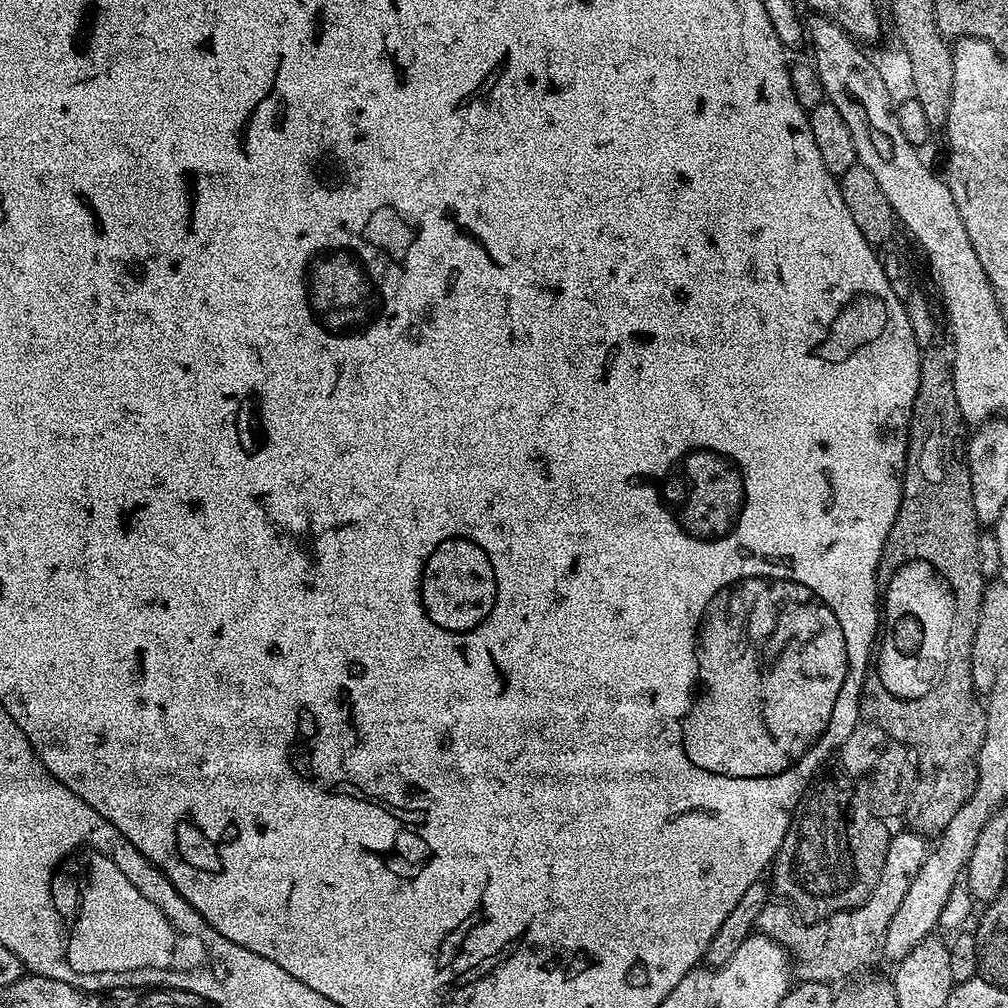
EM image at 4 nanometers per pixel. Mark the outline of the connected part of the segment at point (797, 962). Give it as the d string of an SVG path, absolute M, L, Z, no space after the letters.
M897 831L891 837L878 886L874 886L866 902L859 908L832 912L829 916L811 922L800 922L804 924L796 924L797 913L787 903L758 914L756 928L775 944L781 944L784 951L794 957L794 976L797 981L813 980L832 984L836 980L844 980L854 975L875 952L877 955L881 951L890 918L898 914L898 906L906 890L910 890L910 882L914 882L914 874L922 870L922 862L930 851L929 845L924 845L927 844L925 837L919 832L903 831Z

